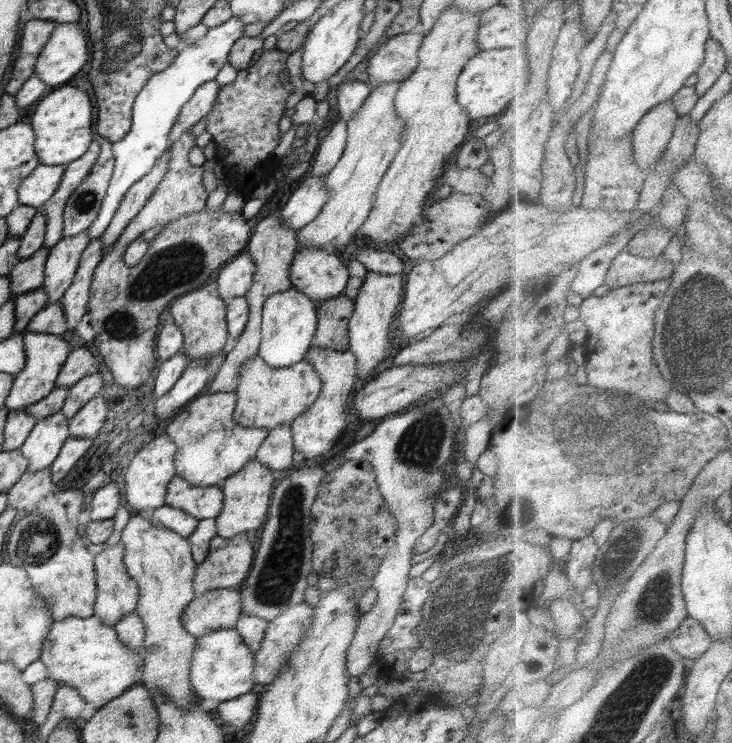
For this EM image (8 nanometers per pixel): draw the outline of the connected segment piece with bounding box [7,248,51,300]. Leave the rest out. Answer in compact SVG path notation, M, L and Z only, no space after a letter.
M42 248L34 252L31 258L22 259L9 272L13 300L22 293L40 289L45 279L45 263L51 248Z

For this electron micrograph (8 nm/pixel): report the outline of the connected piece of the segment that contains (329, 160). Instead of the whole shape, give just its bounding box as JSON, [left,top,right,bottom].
[297,81,404,251]

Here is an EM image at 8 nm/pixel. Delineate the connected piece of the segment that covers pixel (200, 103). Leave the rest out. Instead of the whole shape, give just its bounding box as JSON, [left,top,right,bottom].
[168,79,219,144]

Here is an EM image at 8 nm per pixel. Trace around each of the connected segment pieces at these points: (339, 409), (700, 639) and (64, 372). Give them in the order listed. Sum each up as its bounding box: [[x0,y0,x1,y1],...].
[[291,347,357,463],[670,616,715,659],[56,345,100,387]]

